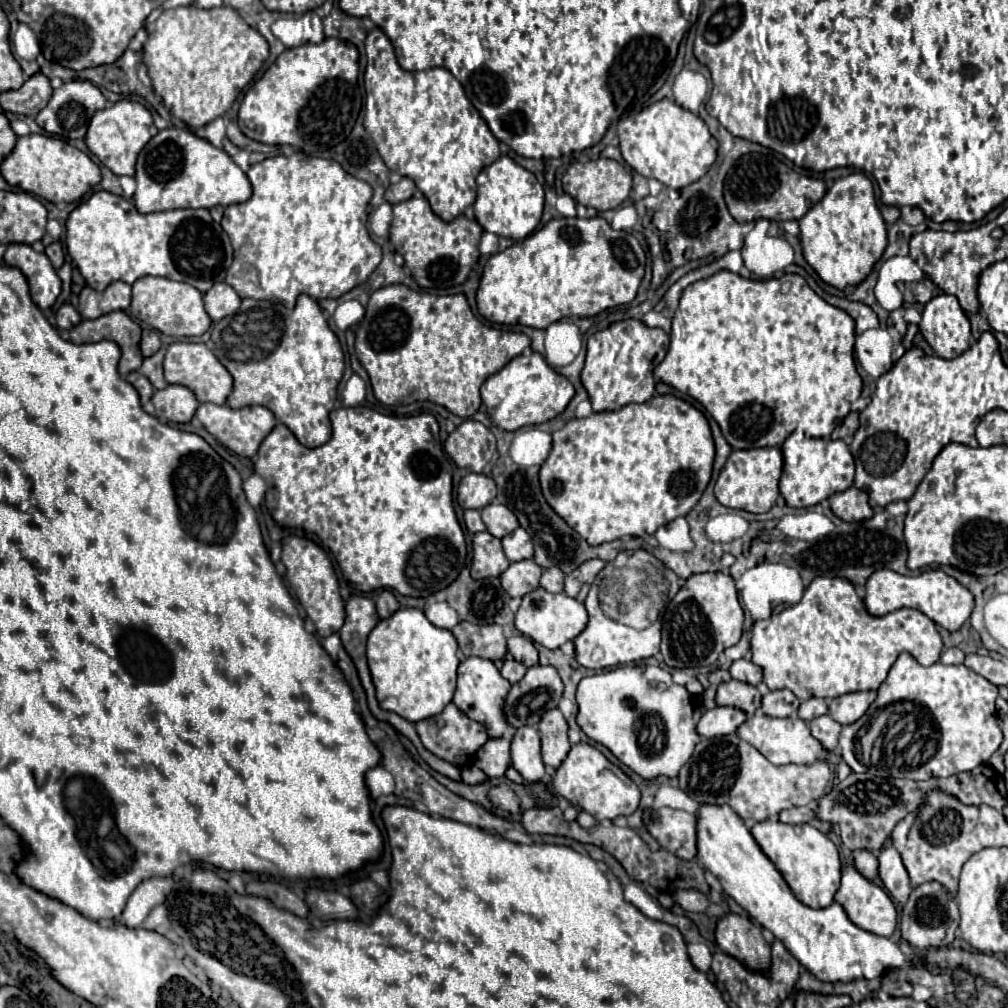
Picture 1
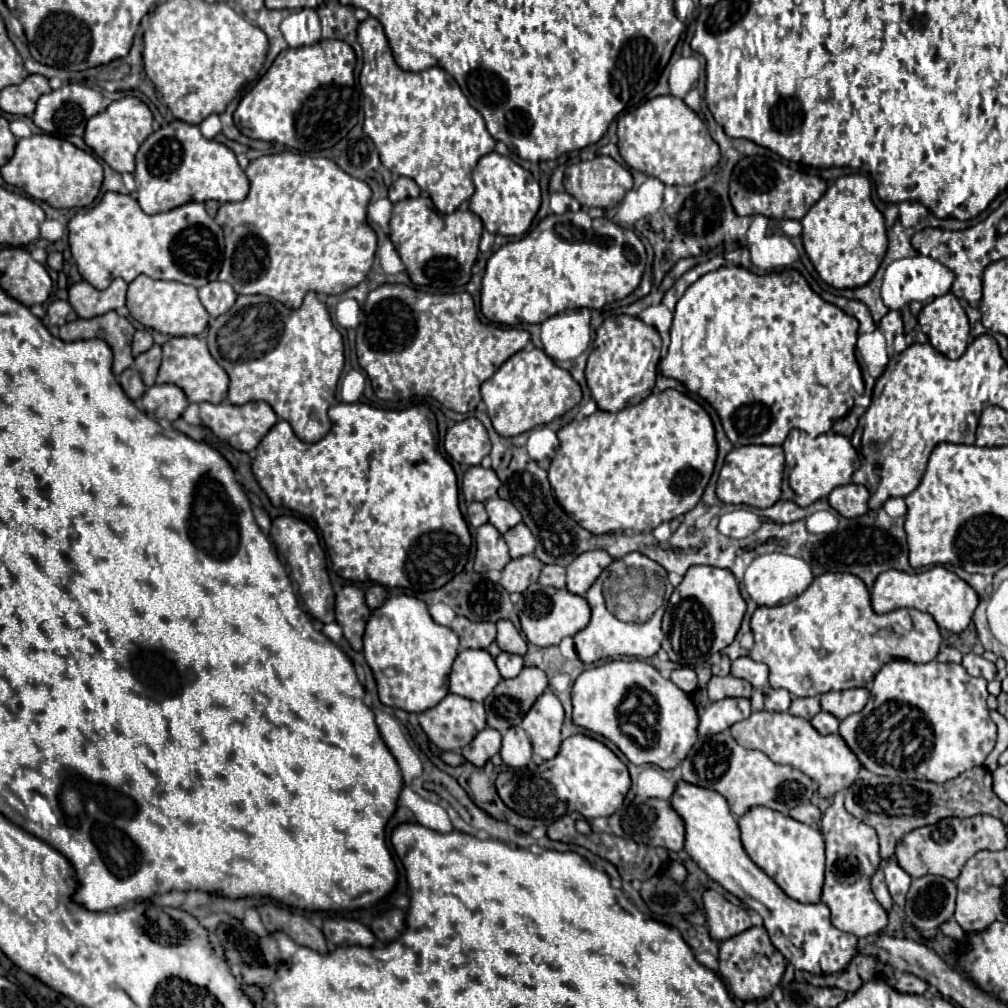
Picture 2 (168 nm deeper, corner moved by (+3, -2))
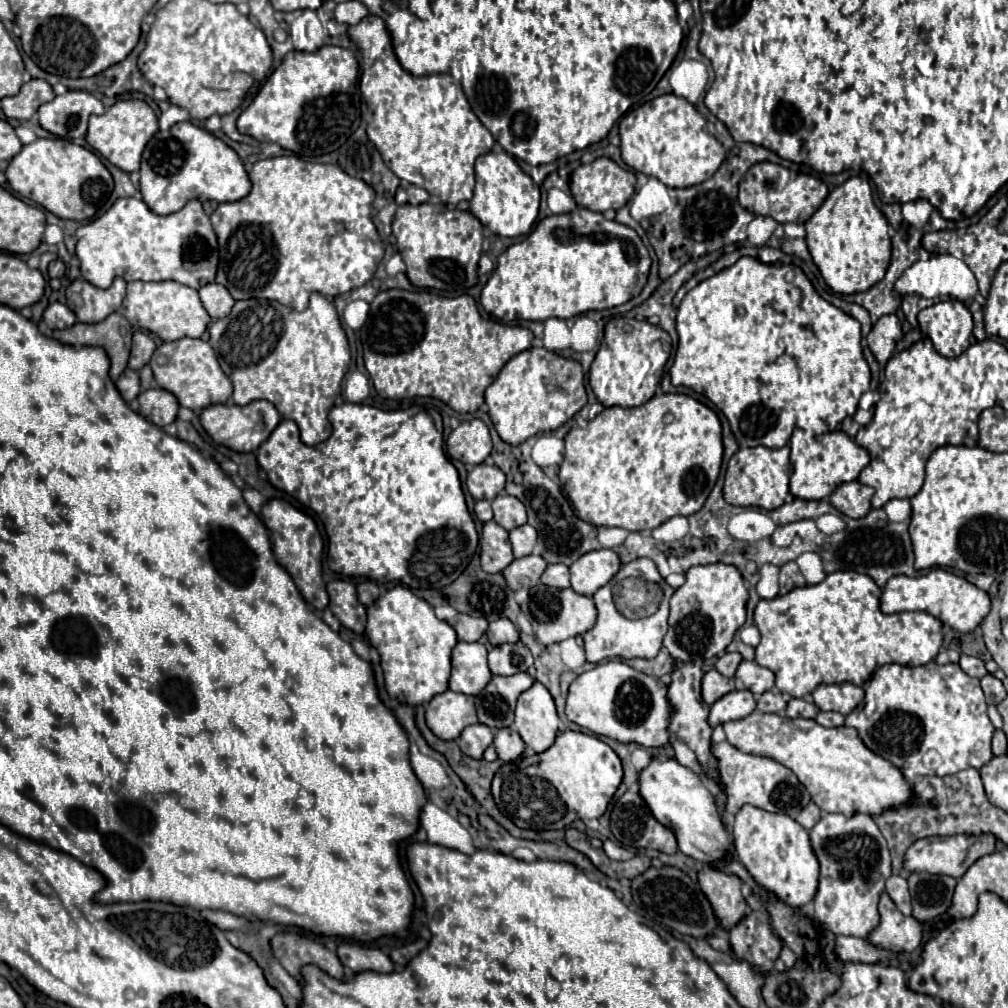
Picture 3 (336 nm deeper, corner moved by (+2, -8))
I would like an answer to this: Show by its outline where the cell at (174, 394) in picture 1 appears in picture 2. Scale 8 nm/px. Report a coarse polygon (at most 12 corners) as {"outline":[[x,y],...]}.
{"outline":[[155,384],[143,394],[145,414],[175,422],[189,406],[175,384]]}

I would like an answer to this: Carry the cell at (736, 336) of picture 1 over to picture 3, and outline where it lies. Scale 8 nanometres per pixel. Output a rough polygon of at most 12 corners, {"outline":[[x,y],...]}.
{"outline":[[742,256],[676,316],[674,386],[742,448],[834,432],[860,322]]}

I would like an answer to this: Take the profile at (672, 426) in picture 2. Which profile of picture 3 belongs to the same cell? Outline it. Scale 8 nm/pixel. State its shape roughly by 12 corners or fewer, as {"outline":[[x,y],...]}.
{"outline":[[686,394],[604,408],[560,482],[594,526],[698,512],[722,424]]}

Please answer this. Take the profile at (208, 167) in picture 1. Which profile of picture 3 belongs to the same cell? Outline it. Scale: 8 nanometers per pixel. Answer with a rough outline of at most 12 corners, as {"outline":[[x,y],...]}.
{"outline":[[192,122],[146,144],[152,212],[194,198],[236,202],[250,178],[228,144]]}

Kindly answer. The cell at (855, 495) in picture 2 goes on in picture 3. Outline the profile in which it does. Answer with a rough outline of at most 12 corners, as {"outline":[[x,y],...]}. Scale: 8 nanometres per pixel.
{"outline":[[858,480],[840,484],[830,494],[838,512],[862,518],[874,490]]}

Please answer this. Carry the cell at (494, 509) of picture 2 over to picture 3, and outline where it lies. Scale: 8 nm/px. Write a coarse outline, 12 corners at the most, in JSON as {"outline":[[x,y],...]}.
{"outline":[[506,492],[492,500],[494,520],[506,530],[526,524],[524,504]]}

